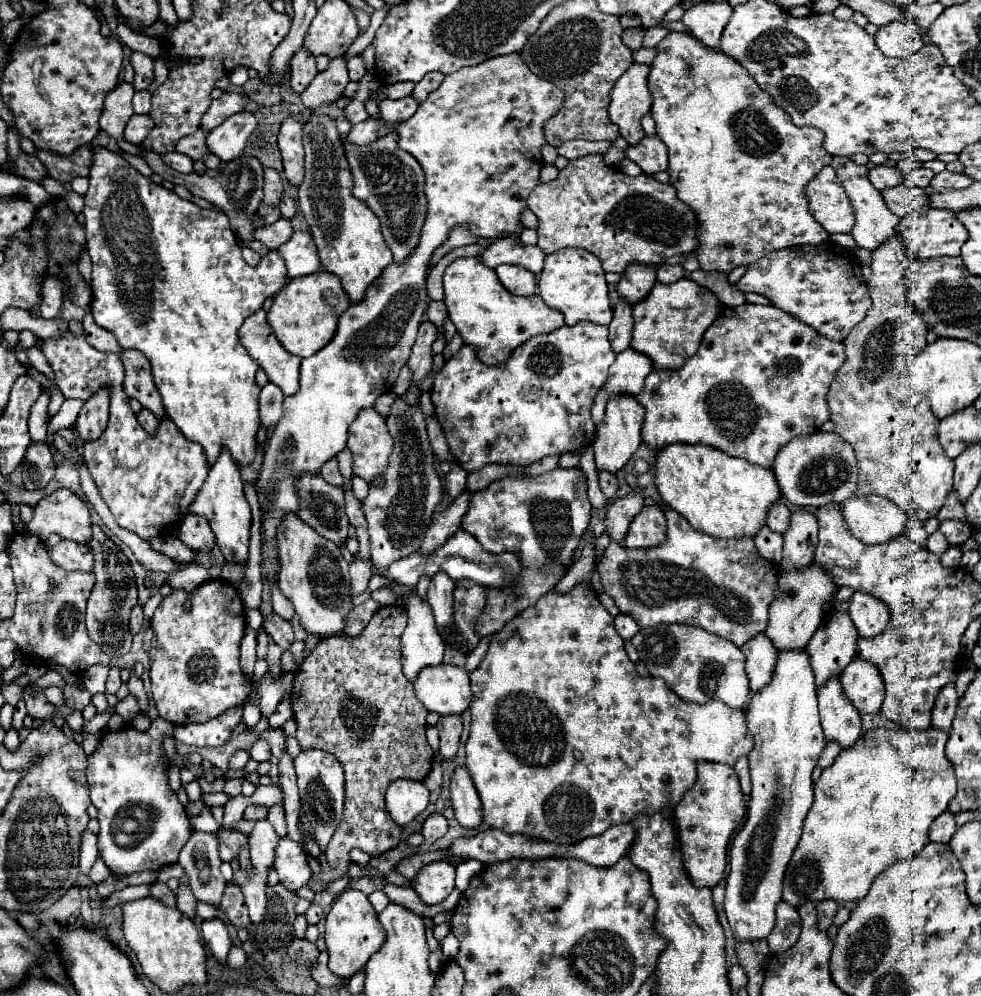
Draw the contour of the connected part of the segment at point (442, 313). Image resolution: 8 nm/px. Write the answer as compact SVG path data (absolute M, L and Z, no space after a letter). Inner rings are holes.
M432 301L432 303L428 305L428 319L430 319L434 325L438 325L438 327L444 325L446 317L448 317L448 309L446 309L444 301Z

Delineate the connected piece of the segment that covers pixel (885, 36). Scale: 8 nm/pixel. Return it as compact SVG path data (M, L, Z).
M892 21L878 29L876 45L886 57L910 57L924 47L924 41L914 23Z

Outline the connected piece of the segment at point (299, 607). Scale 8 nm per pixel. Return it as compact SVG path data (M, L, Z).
M288 513L284 519L284 527L278 527L276 547L280 559L278 587L282 595L286 595L300 623L308 633L316 633L318 637L326 637L332 633L342 633L344 617L352 609L350 595L350 577L348 577L348 561L342 559L340 547L330 539L318 535L312 527L308 527L296 513Z

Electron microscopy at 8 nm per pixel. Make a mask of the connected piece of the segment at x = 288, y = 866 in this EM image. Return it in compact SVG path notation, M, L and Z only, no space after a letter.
M282 837L278 841L276 857L274 857L274 869L280 877L280 883L288 889L304 887L312 875L302 847L288 837Z

